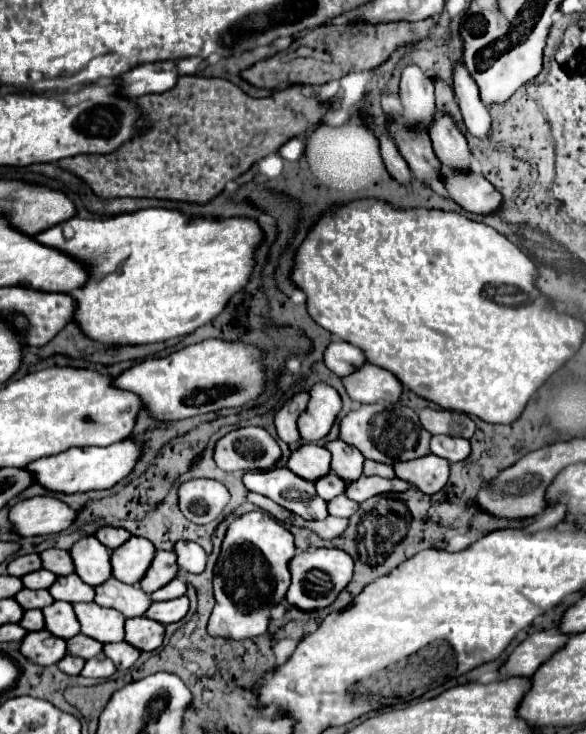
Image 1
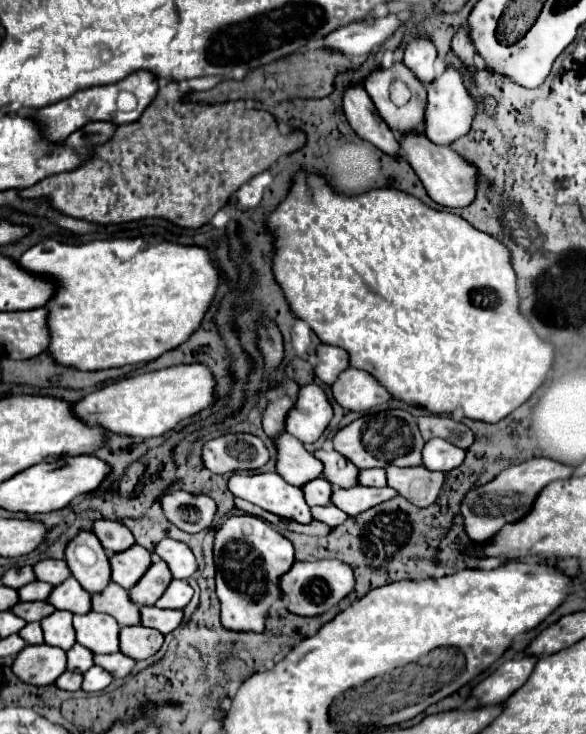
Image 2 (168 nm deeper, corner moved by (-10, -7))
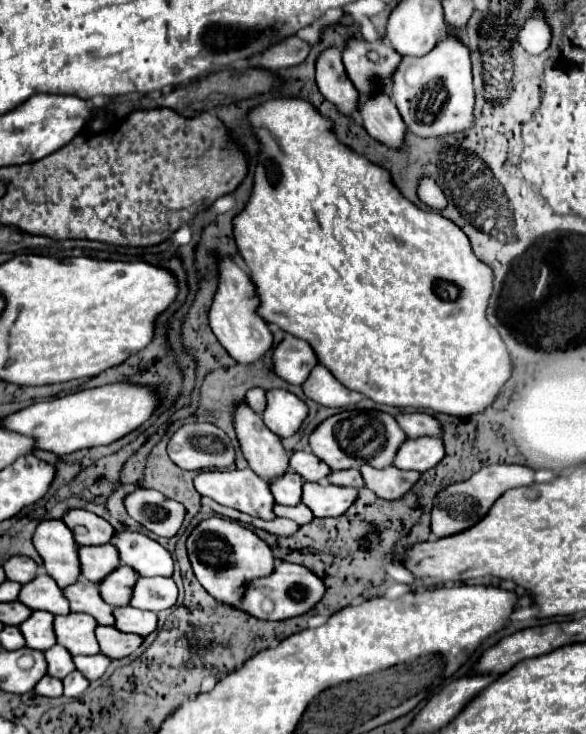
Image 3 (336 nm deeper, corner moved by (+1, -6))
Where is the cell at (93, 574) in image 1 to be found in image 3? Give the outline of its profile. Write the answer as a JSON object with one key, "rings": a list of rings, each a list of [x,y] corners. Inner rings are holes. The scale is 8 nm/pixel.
{"rings":[[[45,520],[37,526],[33,536],[35,548],[43,558],[47,574],[61,586],[67,588],[81,578],[79,546],[73,532],[63,520]]]}

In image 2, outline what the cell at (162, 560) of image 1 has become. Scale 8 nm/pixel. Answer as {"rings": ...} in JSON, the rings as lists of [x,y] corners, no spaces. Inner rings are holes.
{"rings":[[[152,557],[152,565],[144,573],[144,577],[128,591],[128,597],[132,597],[132,601],[140,607],[154,605],[170,581],[172,581],[172,575],[168,571],[168,565],[164,565],[164,561],[160,561],[156,557]]]}

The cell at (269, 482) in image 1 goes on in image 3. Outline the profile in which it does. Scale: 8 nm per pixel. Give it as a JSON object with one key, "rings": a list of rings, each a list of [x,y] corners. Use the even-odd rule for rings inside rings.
{"rings":[[[243,468],[243,470],[213,470],[213,472],[201,472],[197,478],[195,478],[195,488],[197,492],[201,492],[201,496],[207,496],[207,498],[213,498],[215,502],[223,504],[223,506],[229,506],[229,508],[237,508],[245,514],[251,514],[251,516],[257,516],[257,518],[263,518],[263,520],[273,520],[275,518],[275,512],[273,512],[273,506],[275,506],[275,498],[271,494],[271,488],[269,484],[259,478],[251,468]]]}

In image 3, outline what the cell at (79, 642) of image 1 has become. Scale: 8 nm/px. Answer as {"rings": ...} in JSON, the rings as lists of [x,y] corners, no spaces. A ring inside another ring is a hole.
{"rings":[[[55,644],[53,648],[49,648],[43,654],[47,660],[47,674],[51,674],[55,678],[65,678],[69,672],[75,670],[73,656],[67,652],[67,648],[61,648],[59,644]]]}

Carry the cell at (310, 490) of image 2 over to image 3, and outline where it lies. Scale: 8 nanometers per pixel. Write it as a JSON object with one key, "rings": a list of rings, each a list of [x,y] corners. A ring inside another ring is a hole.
{"rings":[[[287,472],[285,478],[277,478],[275,482],[269,484],[273,488],[273,496],[277,504],[285,506],[297,506],[301,504],[301,492],[303,492],[303,478],[297,476],[295,472]]]}

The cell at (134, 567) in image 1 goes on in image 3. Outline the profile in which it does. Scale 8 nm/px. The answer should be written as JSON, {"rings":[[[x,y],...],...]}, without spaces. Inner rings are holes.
{"rings":[[[113,544],[103,546],[79,546],[79,560],[83,568],[83,576],[95,584],[105,580],[109,572],[119,566],[119,552]]]}

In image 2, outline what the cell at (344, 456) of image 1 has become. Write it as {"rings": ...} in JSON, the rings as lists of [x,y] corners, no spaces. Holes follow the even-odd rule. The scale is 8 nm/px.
{"rings":[[[318,449],[314,451],[314,457],[318,457],[318,461],[322,461],[324,465],[322,477],[326,481],[330,481],[336,487],[354,487],[356,485],[358,469],[348,459],[344,459],[340,453]]]}

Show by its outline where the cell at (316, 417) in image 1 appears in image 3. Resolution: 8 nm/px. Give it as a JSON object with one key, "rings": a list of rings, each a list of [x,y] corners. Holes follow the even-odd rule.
{"rings":[[[267,390],[267,408],[263,412],[263,422],[277,436],[289,438],[297,434],[307,414],[307,404],[293,392]]]}

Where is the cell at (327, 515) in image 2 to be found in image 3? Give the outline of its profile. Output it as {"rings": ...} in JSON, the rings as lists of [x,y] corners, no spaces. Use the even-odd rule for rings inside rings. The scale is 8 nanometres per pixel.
{"rings":[[[277,504],[277,508],[275,508],[275,512],[277,512],[277,516],[281,516],[281,518],[291,518],[291,520],[295,520],[297,524],[309,524],[315,516],[313,516],[313,512],[305,506],[305,504],[297,504],[297,506],[281,506],[281,504]]]}

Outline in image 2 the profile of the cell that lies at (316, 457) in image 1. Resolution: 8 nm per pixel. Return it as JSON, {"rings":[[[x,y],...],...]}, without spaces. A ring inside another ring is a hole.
{"rings":[[[280,433],[272,439],[278,457],[276,457],[276,473],[294,487],[306,485],[308,481],[322,477],[322,463],[304,449],[296,437],[290,433]]]}

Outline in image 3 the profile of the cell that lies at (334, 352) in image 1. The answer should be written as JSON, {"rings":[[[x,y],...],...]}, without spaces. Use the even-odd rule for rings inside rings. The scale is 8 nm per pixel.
{"rings":[[[285,336],[285,340],[273,350],[275,372],[291,384],[303,384],[309,378],[309,372],[319,364],[315,350],[309,342]]]}

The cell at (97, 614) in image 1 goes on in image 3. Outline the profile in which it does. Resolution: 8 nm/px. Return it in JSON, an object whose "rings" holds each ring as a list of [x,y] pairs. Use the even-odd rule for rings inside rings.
{"rings":[[[71,612],[67,616],[55,616],[53,626],[57,642],[65,646],[73,656],[101,652],[95,638],[97,620],[93,620],[93,616]]]}

